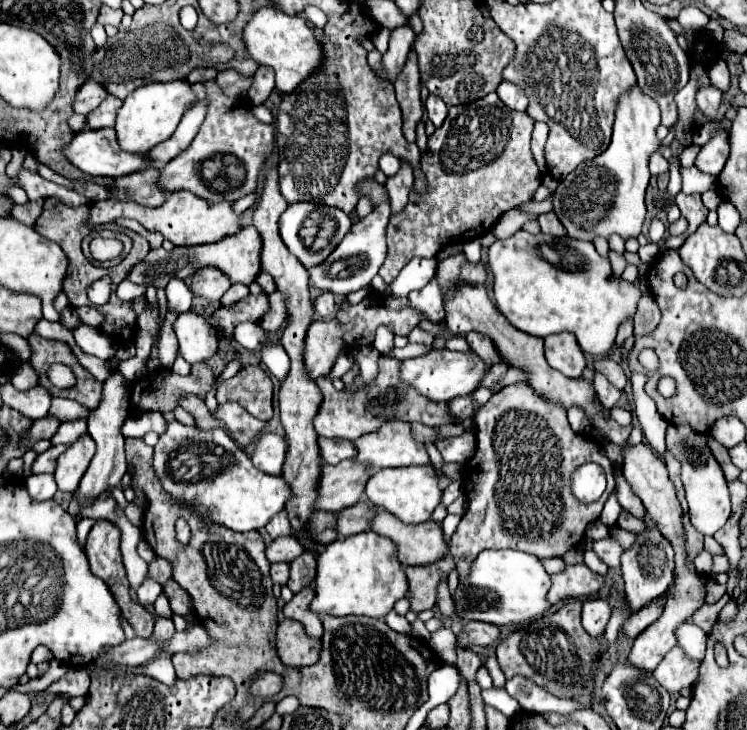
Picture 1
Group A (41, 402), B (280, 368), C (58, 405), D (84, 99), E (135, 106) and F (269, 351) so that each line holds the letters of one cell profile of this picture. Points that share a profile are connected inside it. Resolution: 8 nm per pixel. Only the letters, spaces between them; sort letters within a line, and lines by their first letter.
A
B F
C
D
E

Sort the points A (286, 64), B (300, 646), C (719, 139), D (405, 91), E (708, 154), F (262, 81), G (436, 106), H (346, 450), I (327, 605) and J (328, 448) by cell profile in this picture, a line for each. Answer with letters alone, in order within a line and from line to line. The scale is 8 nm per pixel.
A
B
C E
D
F
G
H J
I

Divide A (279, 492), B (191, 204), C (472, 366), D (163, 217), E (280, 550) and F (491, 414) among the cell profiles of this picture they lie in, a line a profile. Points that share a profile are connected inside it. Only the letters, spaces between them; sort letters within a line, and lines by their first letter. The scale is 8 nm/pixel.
A
B D
C
E
F

